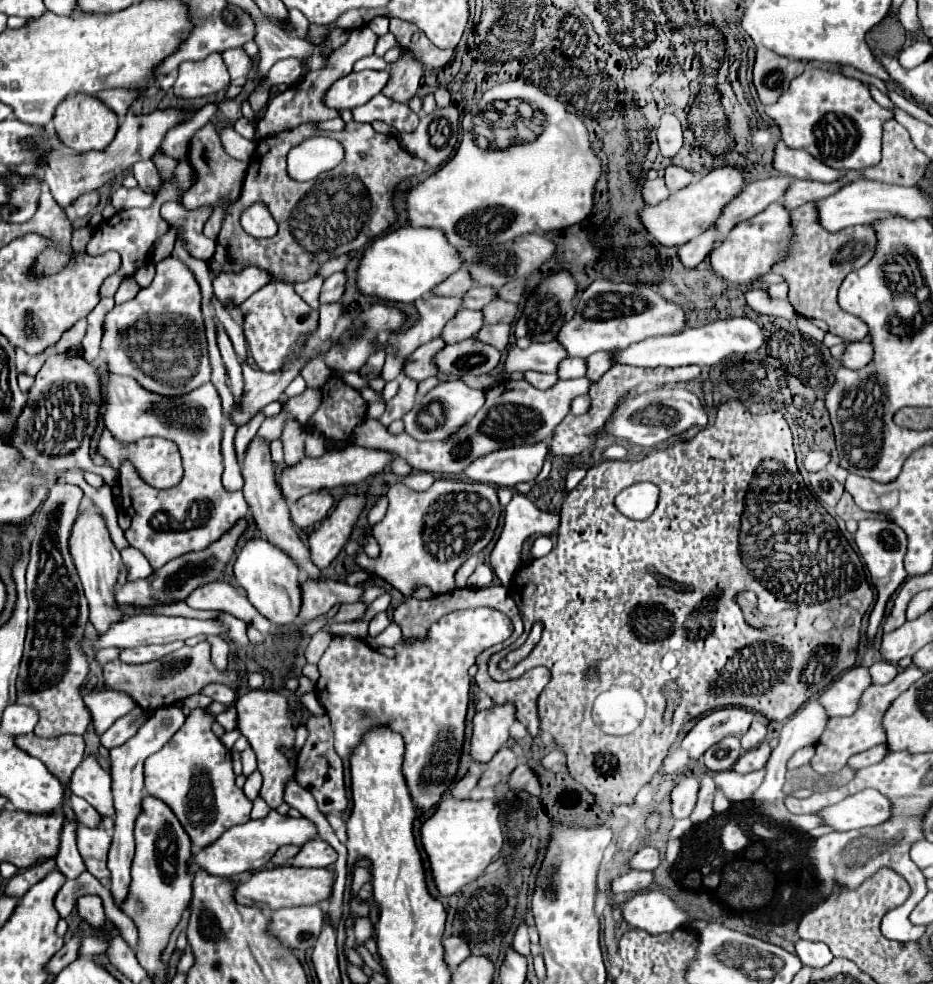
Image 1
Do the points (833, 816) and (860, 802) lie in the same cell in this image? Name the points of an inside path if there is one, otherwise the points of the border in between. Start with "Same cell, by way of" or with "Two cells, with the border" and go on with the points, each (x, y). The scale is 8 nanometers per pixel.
Same cell, by way of (846, 813)

